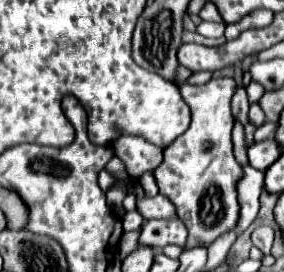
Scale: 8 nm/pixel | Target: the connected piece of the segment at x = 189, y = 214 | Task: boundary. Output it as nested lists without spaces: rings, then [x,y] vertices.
[[[231,77],[212,78],[208,84],[200,86],[190,86],[190,84],[182,86],[180,94],[182,94],[182,100],[192,108],[192,122],[190,122],[190,128],[164,150],[164,160],[154,170],[160,194],[166,196],[176,206],[178,218],[188,228],[188,244],[184,248],[196,248],[196,246],[208,248],[220,234],[234,230],[238,224],[240,202],[238,202],[236,184],[244,176],[244,170],[232,154],[232,140],[230,140],[232,126],[234,126],[230,102],[236,87],[237,82]]]

